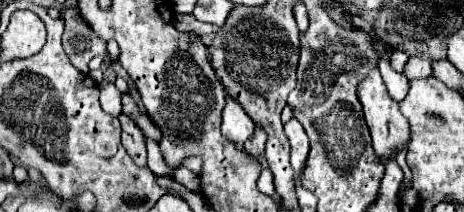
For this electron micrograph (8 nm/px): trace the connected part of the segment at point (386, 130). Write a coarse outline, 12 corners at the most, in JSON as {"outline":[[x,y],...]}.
{"outline":[[379,75],[357,85],[377,157],[409,143],[409,123]]}

